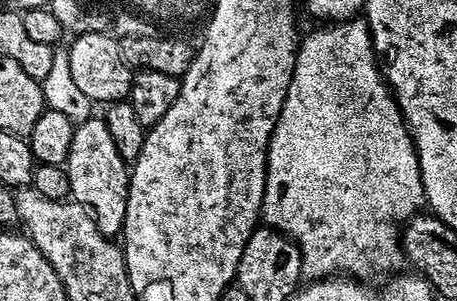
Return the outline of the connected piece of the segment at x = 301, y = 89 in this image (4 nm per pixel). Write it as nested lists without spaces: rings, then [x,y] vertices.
[[[352,18],[346,22],[332,23],[330,26],[319,26],[316,32],[309,33],[304,40],[302,37],[295,54],[293,78],[289,82],[289,90],[285,94],[285,102],[277,118],[277,126],[273,130],[267,147],[267,177],[263,191],[261,220],[266,227],[282,232],[299,247],[303,276],[308,281],[322,280],[336,274],[346,274],[360,282],[371,282],[374,281],[371,280],[374,276],[388,275],[387,277],[390,277],[398,273],[402,269],[399,267],[404,267],[405,264],[401,243],[401,225],[416,215],[425,204],[419,156],[415,152],[415,140],[411,136],[411,131],[407,129],[407,121],[403,119],[403,112],[399,108],[399,103],[395,101],[391,88],[387,85],[380,64],[381,61],[371,41],[371,31],[368,30],[367,21],[363,18]]]

